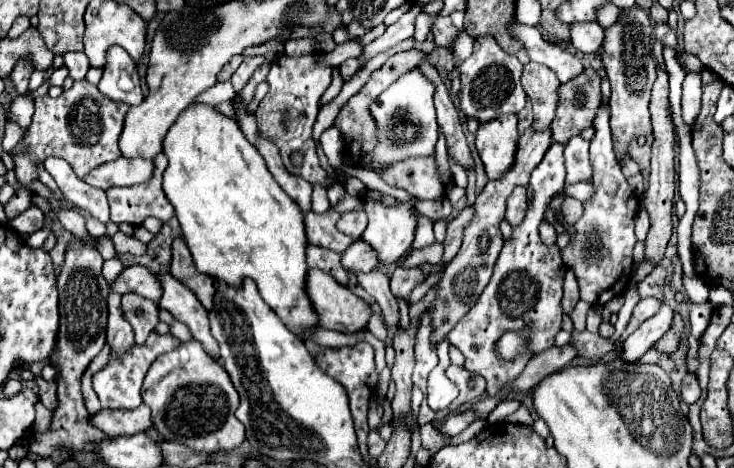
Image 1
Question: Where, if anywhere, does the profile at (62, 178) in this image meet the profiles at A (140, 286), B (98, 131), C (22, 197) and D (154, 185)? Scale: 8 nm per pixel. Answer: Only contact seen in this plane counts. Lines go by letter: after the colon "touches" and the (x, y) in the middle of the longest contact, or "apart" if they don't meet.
A: apart
B: touches (66, 162)
C: apart
D: touches (108, 204)

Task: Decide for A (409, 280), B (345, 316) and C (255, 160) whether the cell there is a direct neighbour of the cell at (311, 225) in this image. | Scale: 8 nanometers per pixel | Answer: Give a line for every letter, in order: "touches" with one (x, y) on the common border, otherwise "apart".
A: apart
B: apart
C: touches (305, 229)

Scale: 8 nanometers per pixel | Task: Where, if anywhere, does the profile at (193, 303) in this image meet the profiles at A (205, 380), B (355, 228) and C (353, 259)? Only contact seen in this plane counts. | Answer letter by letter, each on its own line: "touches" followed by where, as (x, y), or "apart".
A: touches (204, 350)
B: apart
C: apart

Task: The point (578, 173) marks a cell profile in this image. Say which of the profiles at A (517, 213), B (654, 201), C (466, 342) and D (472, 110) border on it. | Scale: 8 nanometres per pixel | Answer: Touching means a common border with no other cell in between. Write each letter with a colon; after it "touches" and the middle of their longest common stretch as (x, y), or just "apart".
A: apart
B: apart
C: touches (564, 165)
D: apart

